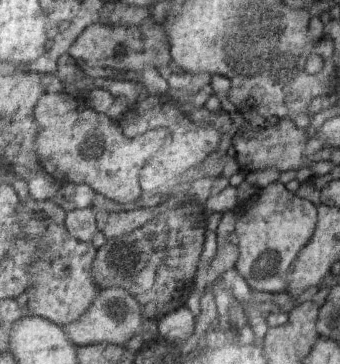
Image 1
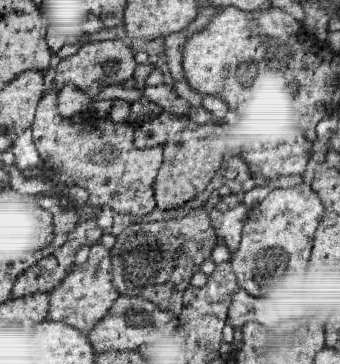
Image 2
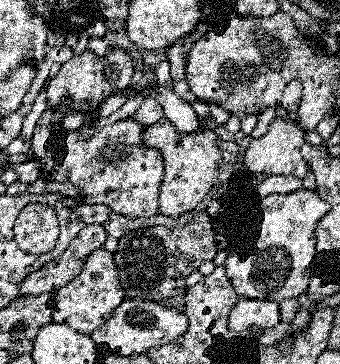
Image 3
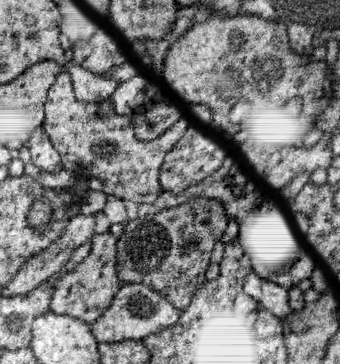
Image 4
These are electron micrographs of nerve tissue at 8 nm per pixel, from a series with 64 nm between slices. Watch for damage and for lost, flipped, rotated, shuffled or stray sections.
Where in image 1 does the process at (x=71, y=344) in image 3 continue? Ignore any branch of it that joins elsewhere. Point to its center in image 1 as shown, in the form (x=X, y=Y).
(x=49, y=361)

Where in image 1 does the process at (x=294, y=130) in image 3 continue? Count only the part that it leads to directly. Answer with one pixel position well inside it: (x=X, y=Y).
(x=282, y=146)

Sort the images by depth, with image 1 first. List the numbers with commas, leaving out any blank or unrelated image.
1, 4, 2, 3

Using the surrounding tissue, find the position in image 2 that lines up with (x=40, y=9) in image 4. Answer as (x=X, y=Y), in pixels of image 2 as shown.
(x=28, y=20)

